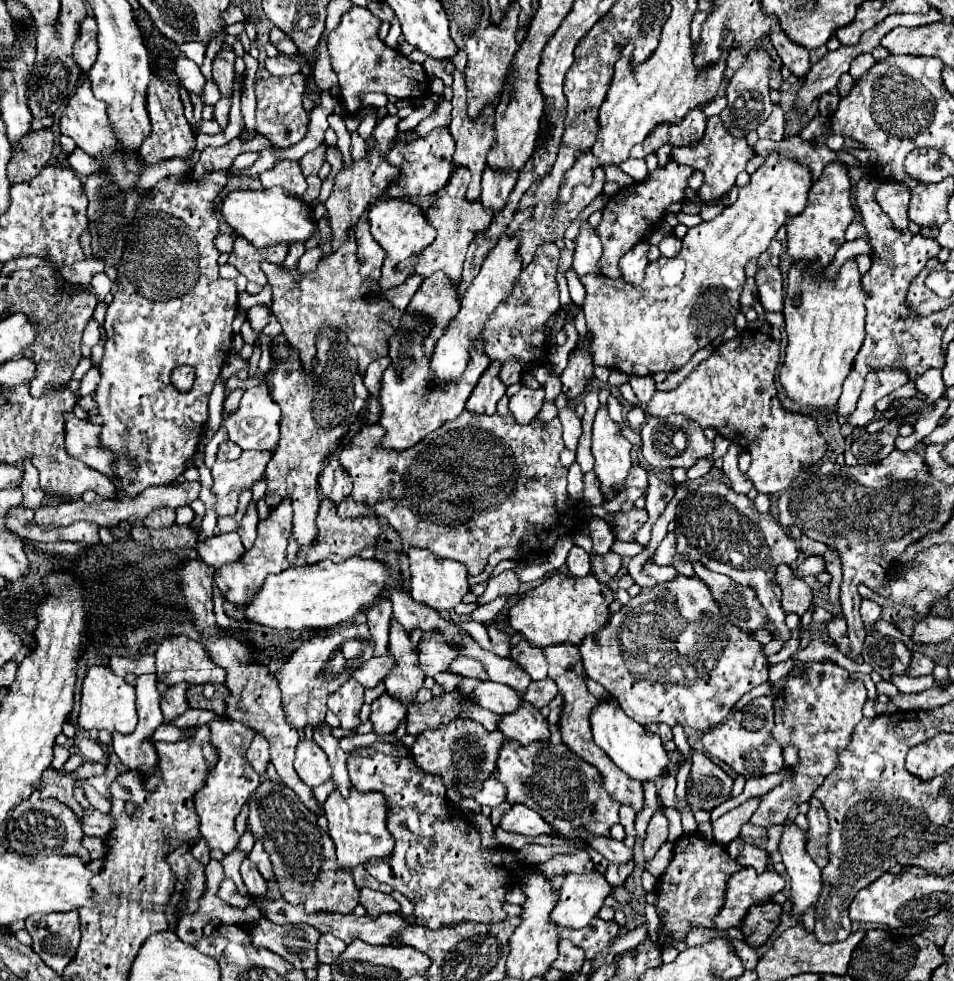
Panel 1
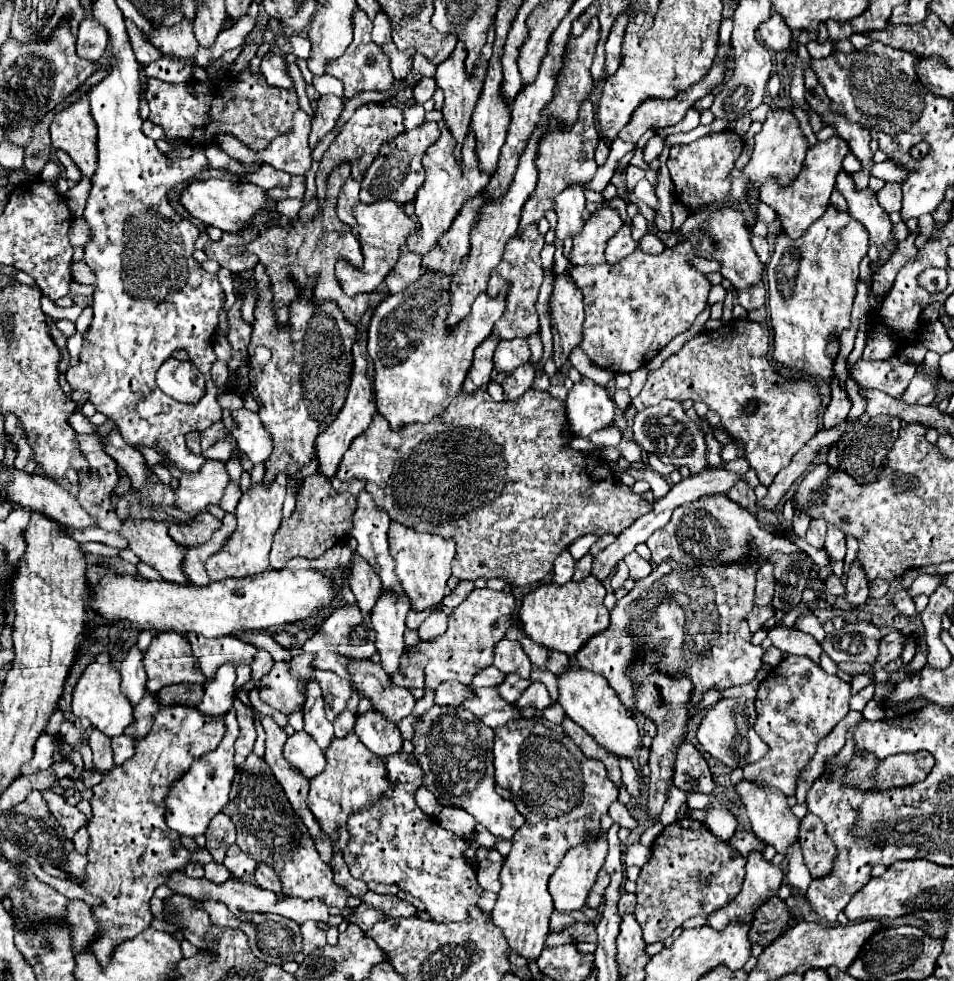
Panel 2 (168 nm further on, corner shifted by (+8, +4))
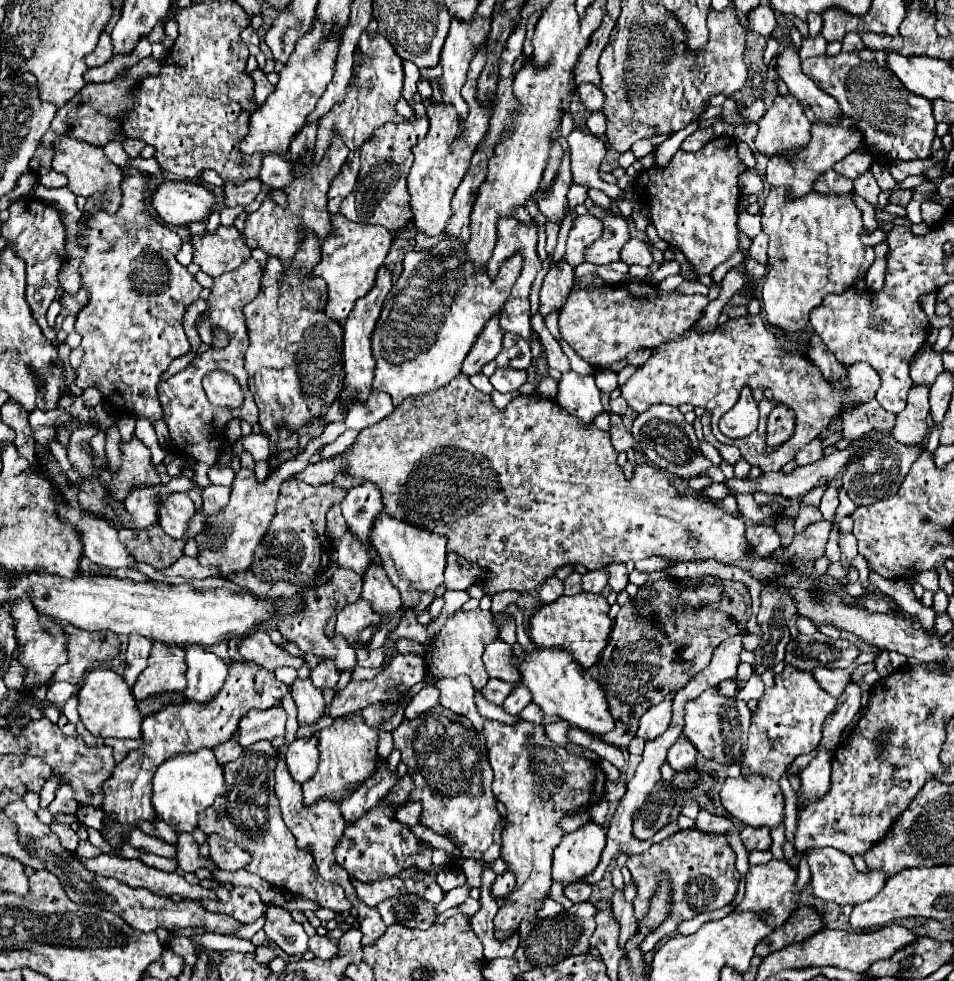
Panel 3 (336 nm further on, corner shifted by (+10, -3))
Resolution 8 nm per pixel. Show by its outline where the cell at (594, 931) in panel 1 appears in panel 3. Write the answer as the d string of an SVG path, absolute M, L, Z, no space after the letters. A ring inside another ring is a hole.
M545 898L545 900L541 902L541 908L537 910L537 918L557 916L559 912L563 912L563 906L561 906L561 904L557 904L557 902L555 902L555 900L551 900L551 898Z

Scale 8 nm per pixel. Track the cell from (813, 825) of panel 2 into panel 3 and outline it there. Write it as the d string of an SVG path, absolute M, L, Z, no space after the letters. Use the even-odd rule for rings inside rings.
M821 848L821 850L813 850L813 852L805 852L809 858L809 866L811 866L811 886L813 886L813 894L825 902L833 902L839 906L845 904L859 904L865 902L869 898L873 898L883 886L885 886L885 872L879 870L869 870L869 872L859 872L855 868L855 864L851 862L851 856L837 852L835 848Z

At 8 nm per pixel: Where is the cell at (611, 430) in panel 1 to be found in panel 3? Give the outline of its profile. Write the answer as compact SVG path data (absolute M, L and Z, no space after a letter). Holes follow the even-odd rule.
M573 370L561 374L561 380L557 382L555 402L563 406L569 414L585 420L587 424L593 422L599 412L603 412L595 378L591 374L575 374Z

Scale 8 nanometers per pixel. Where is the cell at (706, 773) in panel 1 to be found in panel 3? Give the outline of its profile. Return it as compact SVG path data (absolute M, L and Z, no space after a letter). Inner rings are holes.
M679 736L679 740L667 752L667 764L675 772L679 772L683 768L693 768L695 756L697 756L697 750L693 748L693 744L689 744L689 740L685 740L685 736Z

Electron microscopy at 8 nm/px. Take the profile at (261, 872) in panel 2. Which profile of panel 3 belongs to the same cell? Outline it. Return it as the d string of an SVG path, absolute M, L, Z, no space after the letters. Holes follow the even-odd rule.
M269 906L265 916L267 916L267 922L263 930L267 938L273 940L285 954L305 954L307 952L309 936L305 934L301 924L293 922L287 910Z

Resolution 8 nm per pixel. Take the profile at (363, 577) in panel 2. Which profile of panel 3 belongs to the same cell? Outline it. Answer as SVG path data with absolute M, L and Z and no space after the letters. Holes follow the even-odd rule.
M347 530L347 532L341 536L341 542L339 542L339 546L337 546L337 554L339 554L339 566L351 568L351 570L355 570L357 574L363 574L365 568L367 568L369 562L371 562L367 544L363 544L361 540L357 540L357 538L351 534L351 530Z

